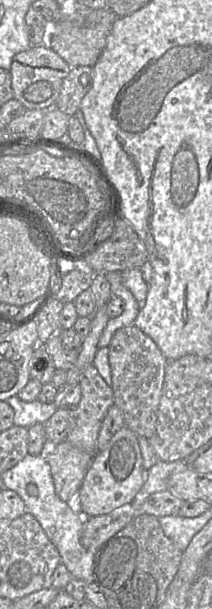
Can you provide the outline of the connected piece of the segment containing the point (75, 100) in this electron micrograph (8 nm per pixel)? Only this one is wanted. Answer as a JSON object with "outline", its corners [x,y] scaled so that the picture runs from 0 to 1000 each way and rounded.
{"outline":[[[340,110],[302,128],[264,176],[297,186],[344,190],[377,181],[392,159],[434,143],[434,110]]]}

